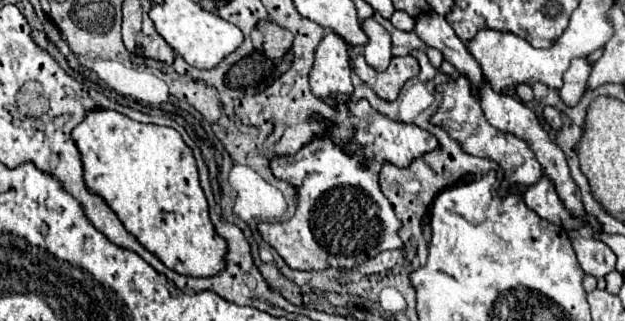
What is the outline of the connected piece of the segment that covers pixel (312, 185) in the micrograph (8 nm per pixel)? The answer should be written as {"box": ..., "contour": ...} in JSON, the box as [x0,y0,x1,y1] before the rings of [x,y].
{"box":[257,99,437,269],"contour":[[[359,99],[357,103],[349,101],[347,109],[351,115],[357,115],[351,141],[361,147],[355,153],[347,153],[331,139],[331,121],[315,115],[315,121],[323,121],[325,133],[313,137],[295,155],[273,157],[269,161],[273,175],[295,189],[297,207],[291,219],[259,223],[257,231],[291,269],[353,269],[383,251],[403,249],[403,241],[399,237],[401,221],[395,217],[391,203],[381,193],[379,173],[385,163],[405,167],[413,161],[413,157],[433,151],[437,147],[437,139],[417,125],[399,123],[381,115],[371,109],[365,99]]]}

